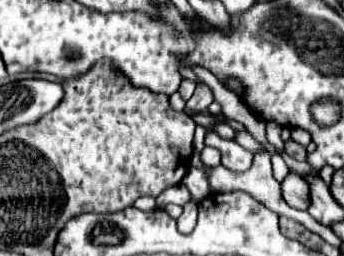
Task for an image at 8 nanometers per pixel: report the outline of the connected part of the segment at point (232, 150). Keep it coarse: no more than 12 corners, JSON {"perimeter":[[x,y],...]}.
{"perimeter":[[207,132],[205,146],[221,152],[221,162],[233,172],[251,168],[253,154],[233,140]]}

